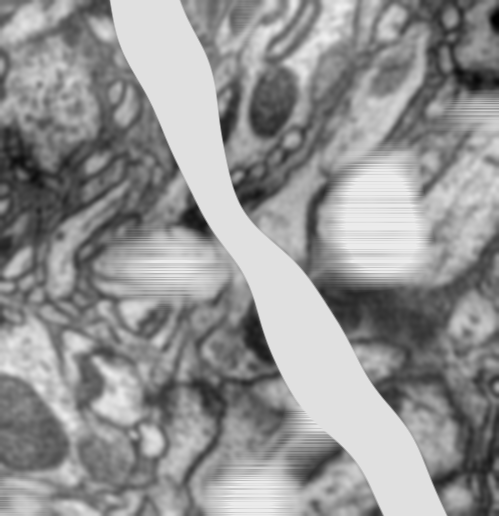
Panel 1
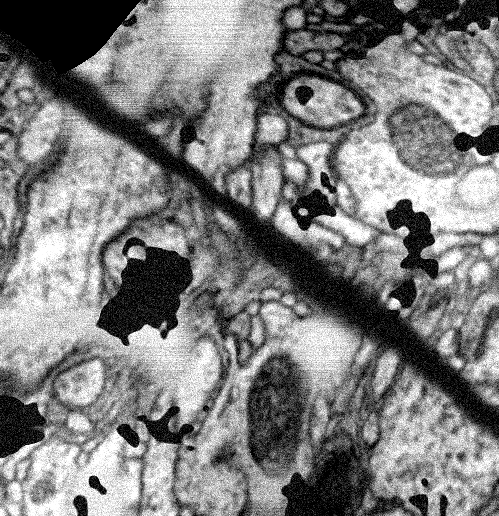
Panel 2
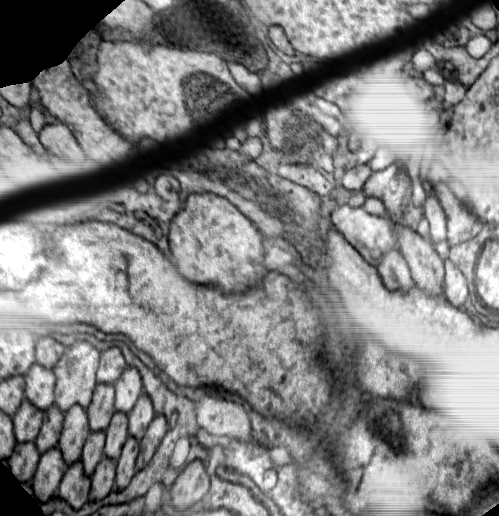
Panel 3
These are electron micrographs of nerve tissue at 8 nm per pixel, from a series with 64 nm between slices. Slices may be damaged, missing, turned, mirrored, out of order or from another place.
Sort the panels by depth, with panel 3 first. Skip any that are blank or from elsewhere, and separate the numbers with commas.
3, 2, 1

